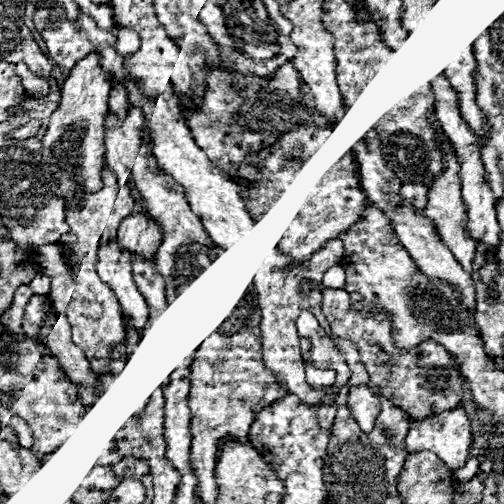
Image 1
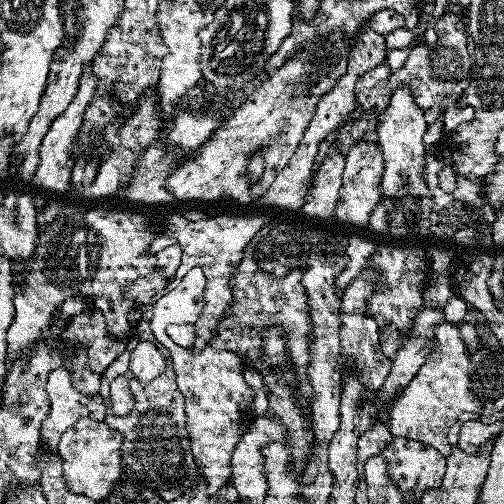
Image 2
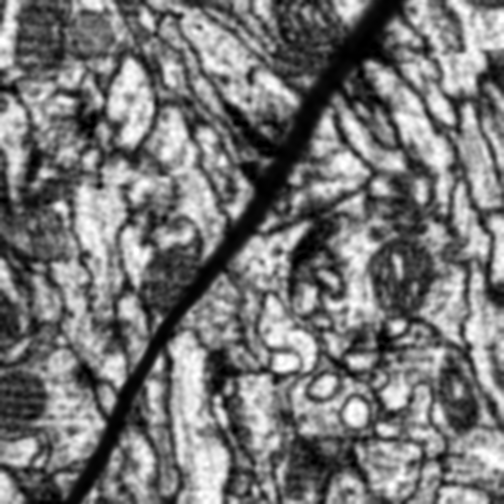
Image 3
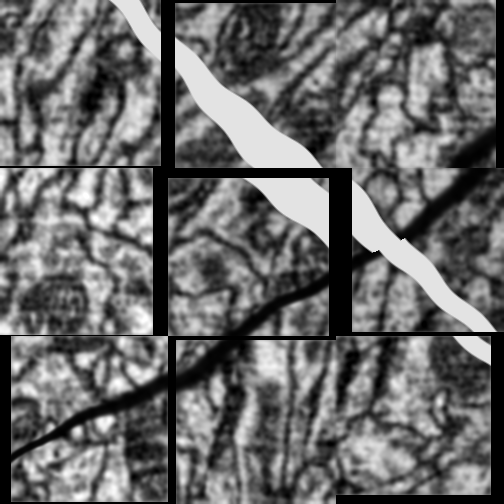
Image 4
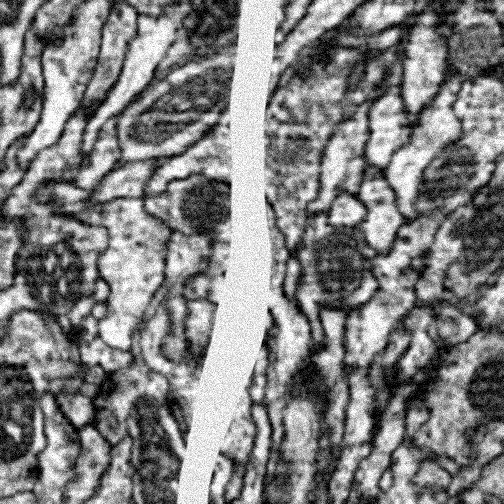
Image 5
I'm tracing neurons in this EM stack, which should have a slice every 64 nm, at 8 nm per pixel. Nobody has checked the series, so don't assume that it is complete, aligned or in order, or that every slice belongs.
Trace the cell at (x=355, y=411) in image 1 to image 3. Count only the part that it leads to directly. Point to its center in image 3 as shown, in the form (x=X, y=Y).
(x=324, y=387)

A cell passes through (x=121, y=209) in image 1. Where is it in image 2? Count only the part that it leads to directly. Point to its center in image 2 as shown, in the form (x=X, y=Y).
(x=361, y=186)

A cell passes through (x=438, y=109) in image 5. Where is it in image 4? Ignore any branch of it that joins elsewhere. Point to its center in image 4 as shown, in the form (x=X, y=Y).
(x=416, y=159)

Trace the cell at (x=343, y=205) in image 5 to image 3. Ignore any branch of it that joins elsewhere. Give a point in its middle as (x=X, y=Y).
(x=169, y=236)

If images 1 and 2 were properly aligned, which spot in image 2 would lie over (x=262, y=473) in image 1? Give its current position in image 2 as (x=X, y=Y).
(x=254, y=438)

